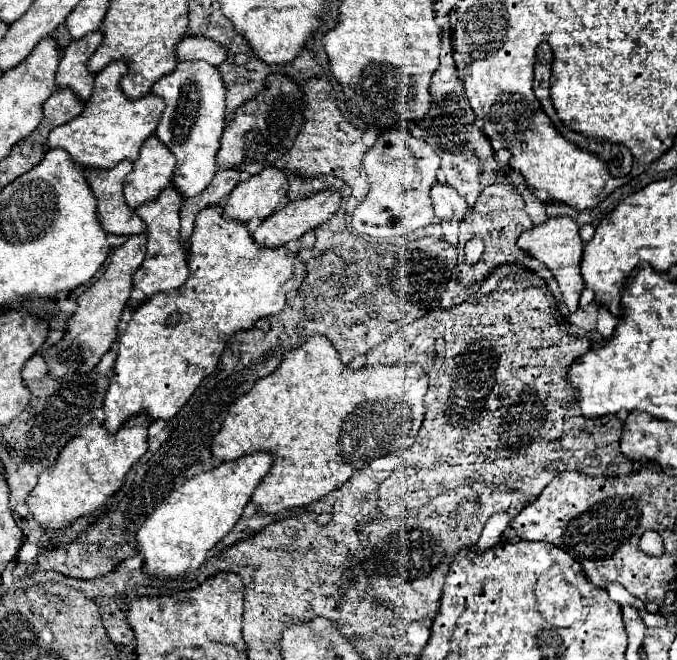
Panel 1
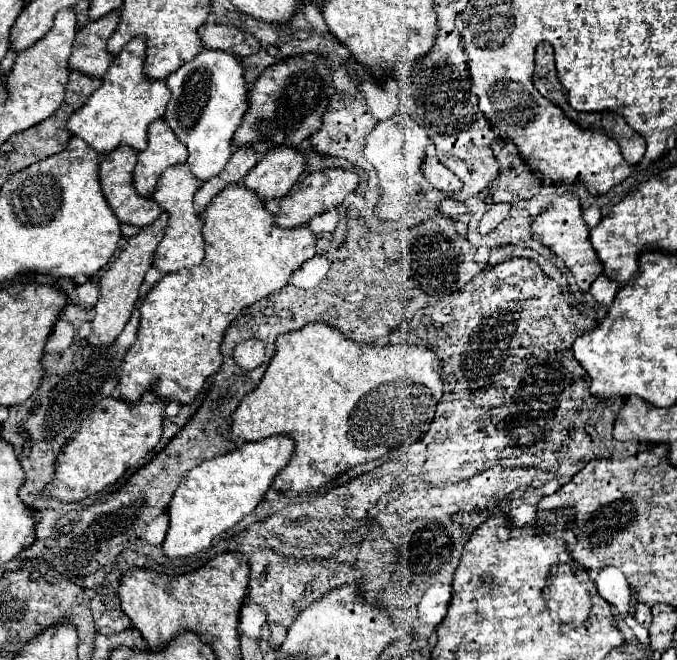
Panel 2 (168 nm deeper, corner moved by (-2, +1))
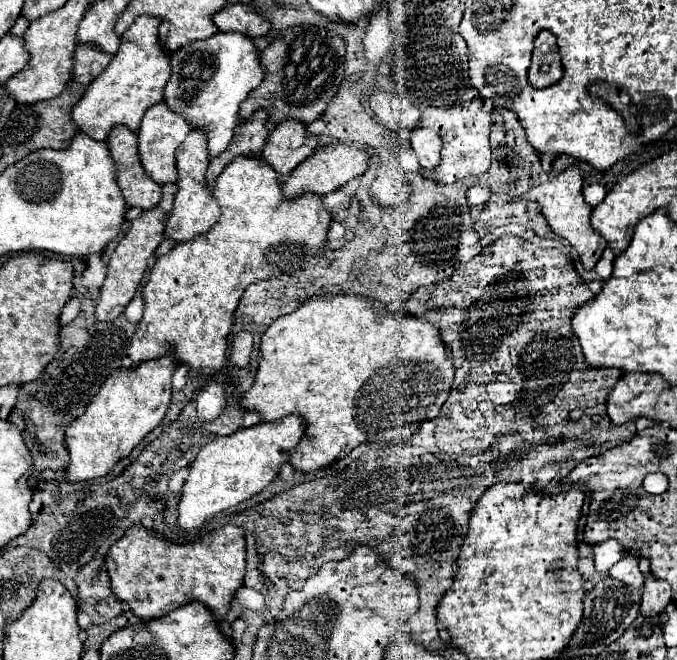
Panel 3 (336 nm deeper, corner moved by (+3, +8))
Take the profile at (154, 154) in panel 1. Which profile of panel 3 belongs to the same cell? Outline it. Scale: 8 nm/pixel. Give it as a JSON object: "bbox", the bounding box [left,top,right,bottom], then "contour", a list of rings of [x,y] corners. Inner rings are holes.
{"bbox":[138,101,192,185],"contour":[[[164,101],[152,105],[138,129],[138,147],[140,147],[140,161],[144,171],[160,185],[176,181],[176,149],[182,145],[186,135],[192,131],[188,121],[182,115],[176,115]]]}

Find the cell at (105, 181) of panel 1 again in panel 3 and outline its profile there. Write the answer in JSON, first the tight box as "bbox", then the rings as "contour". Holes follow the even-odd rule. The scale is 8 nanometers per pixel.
{"bbox":[108,125,162,209],"contour":[[[116,125],[108,135],[108,147],[112,151],[118,175],[118,187],[128,207],[152,209],[162,197],[162,187],[146,175],[138,157],[138,133]]]}

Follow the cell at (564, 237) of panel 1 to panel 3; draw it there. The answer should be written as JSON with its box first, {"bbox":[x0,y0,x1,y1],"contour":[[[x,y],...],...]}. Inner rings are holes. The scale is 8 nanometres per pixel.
{"bbox":[526,165,606,269],"contour":[[[570,165],[568,169],[564,169],[560,175],[556,175],[554,179],[530,189],[530,193],[526,195],[528,199],[536,201],[540,207],[542,207],[542,215],[546,217],[546,221],[550,223],[552,231],[564,239],[570,241],[570,245],[578,251],[580,255],[580,261],[584,265],[584,269],[594,269],[594,265],[598,263],[598,259],[602,257],[602,251],[606,249],[606,239],[600,237],[592,225],[590,225],[590,213],[592,213],[592,207],[584,201],[584,195],[582,195],[582,185],[584,185],[584,179],[582,179],[582,171],[578,165]]]}

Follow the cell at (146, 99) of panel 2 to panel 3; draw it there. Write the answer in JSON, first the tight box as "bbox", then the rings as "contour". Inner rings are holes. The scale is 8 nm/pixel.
{"bbox":[72,17,170,141],"contour":[[[136,17],[132,27],[128,27],[122,35],[122,45],[110,65],[86,87],[82,99],[72,109],[72,119],[96,141],[104,141],[110,129],[118,123],[138,131],[140,121],[146,109],[154,103],[160,103],[164,97],[164,87],[170,79],[170,55],[162,49],[158,39],[158,25],[162,21],[156,17]]]}

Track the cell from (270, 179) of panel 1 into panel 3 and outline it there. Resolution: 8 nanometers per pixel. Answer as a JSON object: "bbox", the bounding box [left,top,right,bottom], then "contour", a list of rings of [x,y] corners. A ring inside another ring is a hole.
{"bbox":[262,119,318,175],"contour":[[[288,119],[288,123],[278,123],[268,135],[266,147],[262,151],[262,161],[274,167],[276,173],[288,175],[304,159],[308,159],[318,147],[318,137],[306,133],[304,123]]]}

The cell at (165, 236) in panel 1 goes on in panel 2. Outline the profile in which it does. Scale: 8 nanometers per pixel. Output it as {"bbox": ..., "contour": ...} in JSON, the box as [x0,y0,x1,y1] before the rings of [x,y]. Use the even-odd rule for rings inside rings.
{"bbox":[151,164,205,274],"contour":[[[179,164],[179,166],[173,166],[163,172],[163,176],[159,178],[157,188],[151,196],[151,200],[157,202],[169,214],[169,224],[165,228],[165,236],[159,242],[155,256],[153,256],[153,268],[159,270],[161,274],[189,270],[203,262],[205,248],[203,248],[203,236],[201,236],[201,218],[193,212],[193,194],[197,192],[197,188],[199,188],[199,182],[191,174],[189,166]]]}

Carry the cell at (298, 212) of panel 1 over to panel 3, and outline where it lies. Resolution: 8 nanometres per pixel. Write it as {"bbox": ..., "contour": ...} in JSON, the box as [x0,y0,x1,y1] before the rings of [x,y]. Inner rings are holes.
{"bbox":[282,143,368,197],"contour":[[[330,143],[324,147],[318,147],[314,151],[314,155],[310,155],[306,161],[302,161],[282,183],[284,195],[286,197],[300,197],[304,193],[318,193],[318,195],[326,195],[334,189],[340,189],[344,183],[348,183],[354,177],[360,177],[366,169],[368,169],[368,153],[346,145],[346,143]]]}

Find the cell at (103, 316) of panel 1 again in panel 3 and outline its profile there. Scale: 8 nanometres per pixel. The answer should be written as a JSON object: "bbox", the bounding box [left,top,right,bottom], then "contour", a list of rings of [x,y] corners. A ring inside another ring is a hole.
{"bbox":[96,183,176,321],"contour":[[[166,183],[162,187],[162,201],[154,209],[144,211],[142,217],[138,217],[136,221],[132,221],[130,231],[118,243],[118,247],[112,253],[110,263],[108,263],[106,281],[104,281],[102,289],[100,289],[100,301],[96,305],[96,319],[100,319],[100,321],[112,321],[112,319],[116,319],[126,309],[126,305],[132,301],[132,297],[138,293],[138,289],[142,285],[142,279],[146,275],[146,269],[148,269],[148,259],[152,257],[152,253],[156,251],[156,247],[162,243],[164,223],[168,221],[168,215],[172,211],[172,199],[174,199],[174,195],[176,195],[176,183]]]}

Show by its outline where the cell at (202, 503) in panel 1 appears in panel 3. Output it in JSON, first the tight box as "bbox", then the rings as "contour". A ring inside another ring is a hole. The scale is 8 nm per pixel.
{"bbox":[178,415,306,531],"contour":[[[288,415],[278,421],[258,423],[254,427],[240,427],[232,435],[216,437],[214,441],[204,445],[196,455],[182,489],[178,505],[180,527],[186,531],[198,529],[216,513],[260,493],[270,481],[278,477],[280,467],[290,459],[290,453],[300,443],[304,429],[306,423],[300,415]]]}

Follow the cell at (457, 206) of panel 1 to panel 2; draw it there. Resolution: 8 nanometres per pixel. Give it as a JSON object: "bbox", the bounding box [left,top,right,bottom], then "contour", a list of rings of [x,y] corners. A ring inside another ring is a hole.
{"bbox":[423,160,463,198],"contour":[[[425,160],[423,166],[425,166],[423,174],[425,174],[427,182],[433,188],[441,190],[445,196],[451,198],[453,194],[457,194],[463,188],[463,182],[451,170],[447,170],[439,160]]]}

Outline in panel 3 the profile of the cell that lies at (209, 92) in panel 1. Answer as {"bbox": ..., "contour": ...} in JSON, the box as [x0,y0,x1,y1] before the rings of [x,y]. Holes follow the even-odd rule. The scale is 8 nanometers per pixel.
{"bbox":[164,33,266,157],"contour":[[[216,33],[210,39],[188,43],[172,53],[172,77],[164,89],[164,101],[172,111],[184,115],[194,129],[206,131],[208,153],[216,157],[234,137],[240,121],[240,103],[262,83],[264,75],[266,69],[250,37],[242,33]]]}

